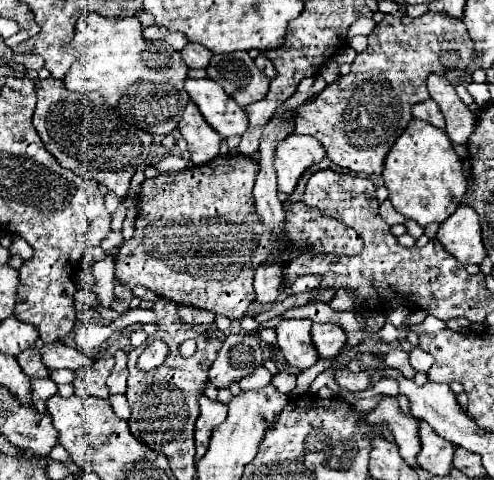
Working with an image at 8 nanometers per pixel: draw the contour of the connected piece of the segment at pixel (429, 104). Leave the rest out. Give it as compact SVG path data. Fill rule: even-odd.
M425 99L423 103L415 103L415 107L411 109L413 117L417 119L423 119L427 123L433 123L435 127L445 127L445 121L443 121L443 113L439 111L437 103L433 103L431 99Z

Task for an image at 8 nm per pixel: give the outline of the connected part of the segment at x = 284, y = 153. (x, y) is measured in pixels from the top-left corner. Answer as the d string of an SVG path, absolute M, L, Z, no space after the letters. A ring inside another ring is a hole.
M287 135L277 149L275 149L275 173L277 173L277 187L283 193L293 193L297 179L301 173L319 163L325 157L325 149L315 143L313 137L307 135Z

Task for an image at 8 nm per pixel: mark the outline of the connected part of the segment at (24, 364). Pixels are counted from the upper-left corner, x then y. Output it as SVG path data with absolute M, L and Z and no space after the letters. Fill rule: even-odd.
M29 347L27 351L21 351L17 355L17 363L21 365L21 369L29 375L29 377L45 377L49 375L47 367L43 367L43 361L41 361L41 355L37 349Z

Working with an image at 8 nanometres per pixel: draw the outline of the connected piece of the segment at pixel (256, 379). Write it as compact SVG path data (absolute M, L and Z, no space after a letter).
M259 367L251 377L245 377L241 383L239 383L239 387L243 389L243 391L255 391L255 389L259 389L259 387L267 387L267 383L271 383L271 373L265 369L265 367Z

